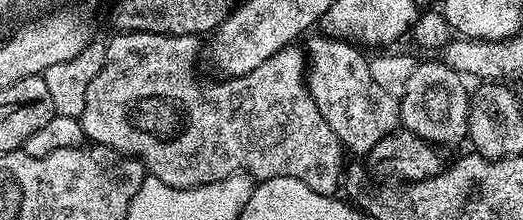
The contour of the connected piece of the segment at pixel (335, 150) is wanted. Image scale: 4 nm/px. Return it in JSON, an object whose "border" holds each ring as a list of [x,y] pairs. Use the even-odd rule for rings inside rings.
{"border":[[[122,32],[114,35],[114,37],[114,40],[105,48],[105,66],[95,78],[97,88],[101,88],[101,100],[105,100],[105,104],[113,104],[113,100],[117,100],[117,104],[125,104],[125,108],[128,108],[129,102],[135,98],[163,94],[163,104],[170,104],[170,102],[181,104],[181,120],[185,120],[185,124],[189,124],[189,132],[185,132],[185,136],[189,136],[189,140],[193,140],[193,144],[197,144],[197,148],[201,148],[201,144],[205,144],[205,152],[201,152],[201,156],[205,156],[205,168],[209,168],[209,184],[216,184],[218,180],[226,180],[228,176],[238,174],[248,174],[257,182],[280,176],[290,176],[291,178],[299,178],[308,188],[324,196],[334,195],[338,191],[336,188],[340,186],[341,180],[343,184],[343,172],[341,176],[343,145],[341,139],[335,134],[335,130],[331,130],[331,126],[327,126],[323,114],[319,114],[315,102],[309,96],[307,91],[307,56],[302,49],[300,52],[297,46],[281,48],[273,57],[267,58],[261,66],[251,70],[245,76],[230,76],[223,79],[222,84],[213,84],[210,88],[204,88],[193,77],[193,67],[197,64],[197,51],[201,48],[200,39],[197,36],[168,36],[162,32]]]}

